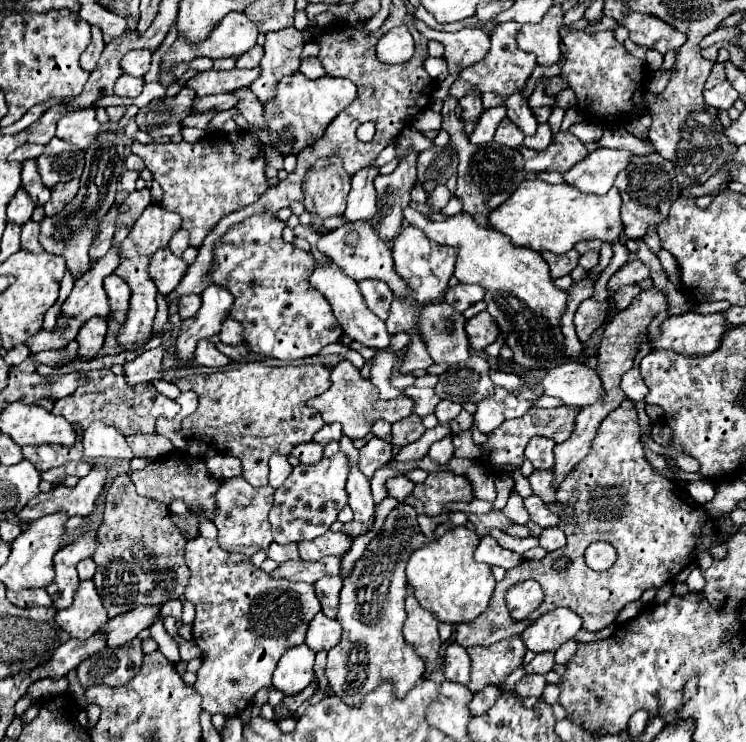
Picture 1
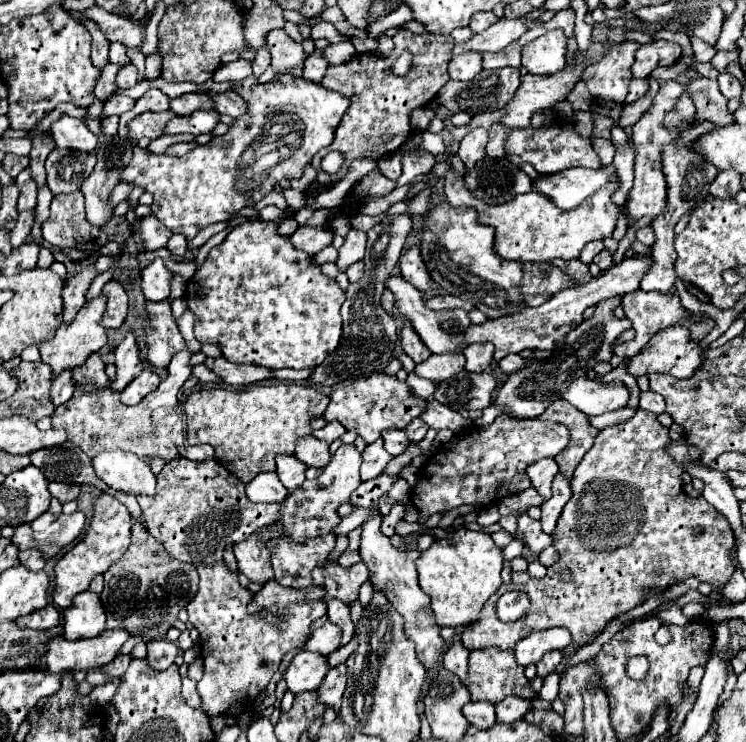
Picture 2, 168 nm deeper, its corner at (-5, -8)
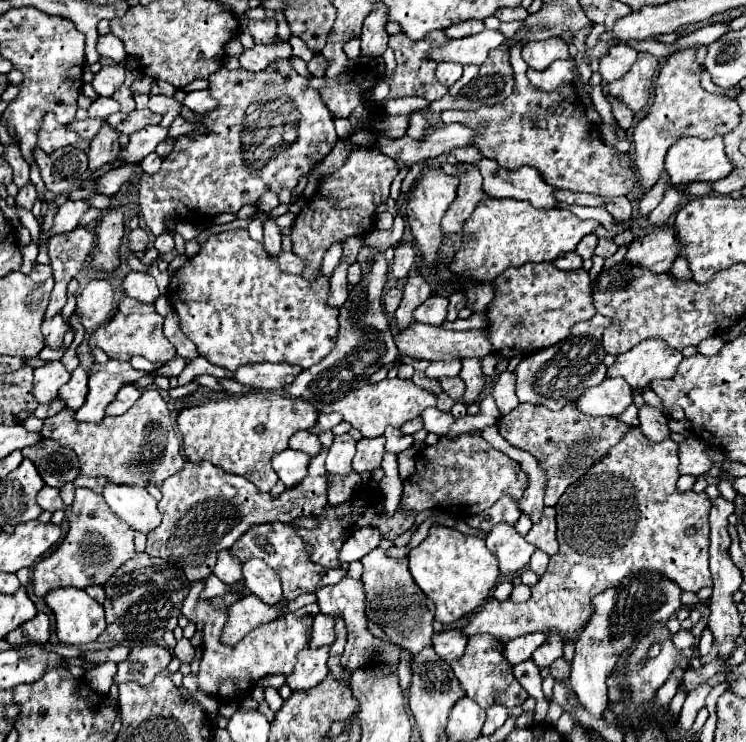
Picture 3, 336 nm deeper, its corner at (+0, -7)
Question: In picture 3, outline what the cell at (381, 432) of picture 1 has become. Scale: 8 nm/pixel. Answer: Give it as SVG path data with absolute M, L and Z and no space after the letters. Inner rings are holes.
M388 427L386 433L384 433L384 437L386 437L386 451L388 453L398 455L398 453L406 451L408 447L412 447L412 437L404 435L402 431L398 431L394 427Z

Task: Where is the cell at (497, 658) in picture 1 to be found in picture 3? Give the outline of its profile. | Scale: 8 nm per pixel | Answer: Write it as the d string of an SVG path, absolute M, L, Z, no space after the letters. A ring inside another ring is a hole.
M490 635L470 637L464 655L452 665L452 669L466 695L472 697L476 703L480 703L484 709L490 707L492 703L506 703L506 707L512 709L514 705L522 705L528 697L528 693L512 675L512 665L504 657L504 643L492 639Z

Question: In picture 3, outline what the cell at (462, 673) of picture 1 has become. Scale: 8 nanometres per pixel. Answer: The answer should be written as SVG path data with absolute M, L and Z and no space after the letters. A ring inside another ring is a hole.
M454 629L442 631L442 633L434 633L432 647L446 663L454 663L456 659L462 657L464 647L466 647L466 639L460 635L460 631L454 631Z

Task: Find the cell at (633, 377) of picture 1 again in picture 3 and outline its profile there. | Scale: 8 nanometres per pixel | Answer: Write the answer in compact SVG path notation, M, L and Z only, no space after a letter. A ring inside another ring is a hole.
M644 403L640 407L638 415L640 415L640 429L644 431L644 435L648 435L648 439L660 441L660 439L666 439L670 435L670 429L666 425L668 419L660 409Z

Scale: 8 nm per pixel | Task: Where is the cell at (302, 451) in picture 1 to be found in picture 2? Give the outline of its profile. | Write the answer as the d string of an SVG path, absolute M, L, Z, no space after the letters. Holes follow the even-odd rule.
M303 436L301 440L297 440L295 456L301 462L305 462L307 466L315 466L315 468L323 468L331 460L329 444L323 440L317 440L313 436Z

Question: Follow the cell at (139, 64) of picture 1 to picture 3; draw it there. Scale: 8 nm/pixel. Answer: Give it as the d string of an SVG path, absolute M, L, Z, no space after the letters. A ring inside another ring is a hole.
M114 65L114 67L102 67L92 81L92 87L96 89L98 95L110 97L114 91L118 91L124 83L124 65Z

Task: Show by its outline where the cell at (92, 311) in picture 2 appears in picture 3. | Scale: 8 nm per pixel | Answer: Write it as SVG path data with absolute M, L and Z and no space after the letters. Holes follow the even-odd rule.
M46 361L46 365L34 369L34 389L38 403L48 403L58 395L58 389L68 383L72 373L62 361Z

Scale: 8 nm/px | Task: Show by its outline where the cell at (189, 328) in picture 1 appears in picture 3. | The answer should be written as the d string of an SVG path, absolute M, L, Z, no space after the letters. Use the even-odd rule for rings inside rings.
M144 389L142 397L124 415L106 415L102 423L78 423L72 409L62 409L44 419L40 435L58 441L64 447L72 447L80 459L84 475L106 477L114 483L160 485L184 465L180 455L180 439L172 427L170 409L160 389Z

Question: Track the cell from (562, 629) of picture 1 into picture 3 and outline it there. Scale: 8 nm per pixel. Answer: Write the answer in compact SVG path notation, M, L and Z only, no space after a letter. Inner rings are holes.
M532 633L532 635L522 635L520 639L512 639L512 643L506 643L506 659L512 665L518 665L522 661L528 661L532 657L532 653L548 639L548 635L544 633Z

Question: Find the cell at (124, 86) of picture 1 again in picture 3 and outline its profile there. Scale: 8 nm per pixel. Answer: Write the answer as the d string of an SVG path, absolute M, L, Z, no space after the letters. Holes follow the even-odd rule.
M98 97L90 109L88 109L88 115L90 117L100 117L100 119L106 119L108 115L112 113L118 113L120 111L120 103L114 101L112 97Z

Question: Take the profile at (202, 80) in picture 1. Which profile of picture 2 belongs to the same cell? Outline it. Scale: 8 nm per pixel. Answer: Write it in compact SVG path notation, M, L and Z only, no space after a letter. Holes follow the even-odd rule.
M183 94L179 98L173 98L169 102L169 110L177 116L189 116L195 110L209 110L213 108L213 102L207 94Z

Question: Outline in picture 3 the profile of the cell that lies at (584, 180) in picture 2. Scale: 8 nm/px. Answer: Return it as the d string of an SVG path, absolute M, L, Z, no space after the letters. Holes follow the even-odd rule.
M486 157L476 165L480 167L480 173L484 177L484 193L488 197L524 199L530 201L534 207L542 209L558 205L556 187L552 187L534 167L506 171L494 159Z

